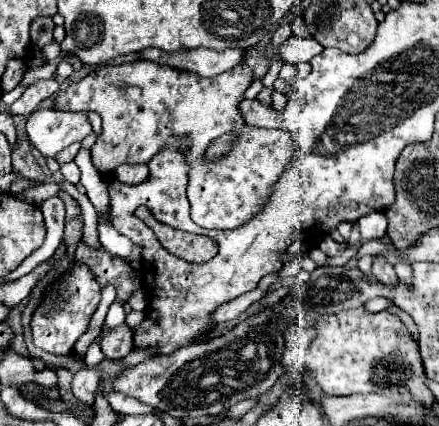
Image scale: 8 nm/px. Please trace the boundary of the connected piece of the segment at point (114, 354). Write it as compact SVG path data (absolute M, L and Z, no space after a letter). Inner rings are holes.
M121 324L104 334L99 344L106 359L125 358L133 350L133 332L127 324Z

